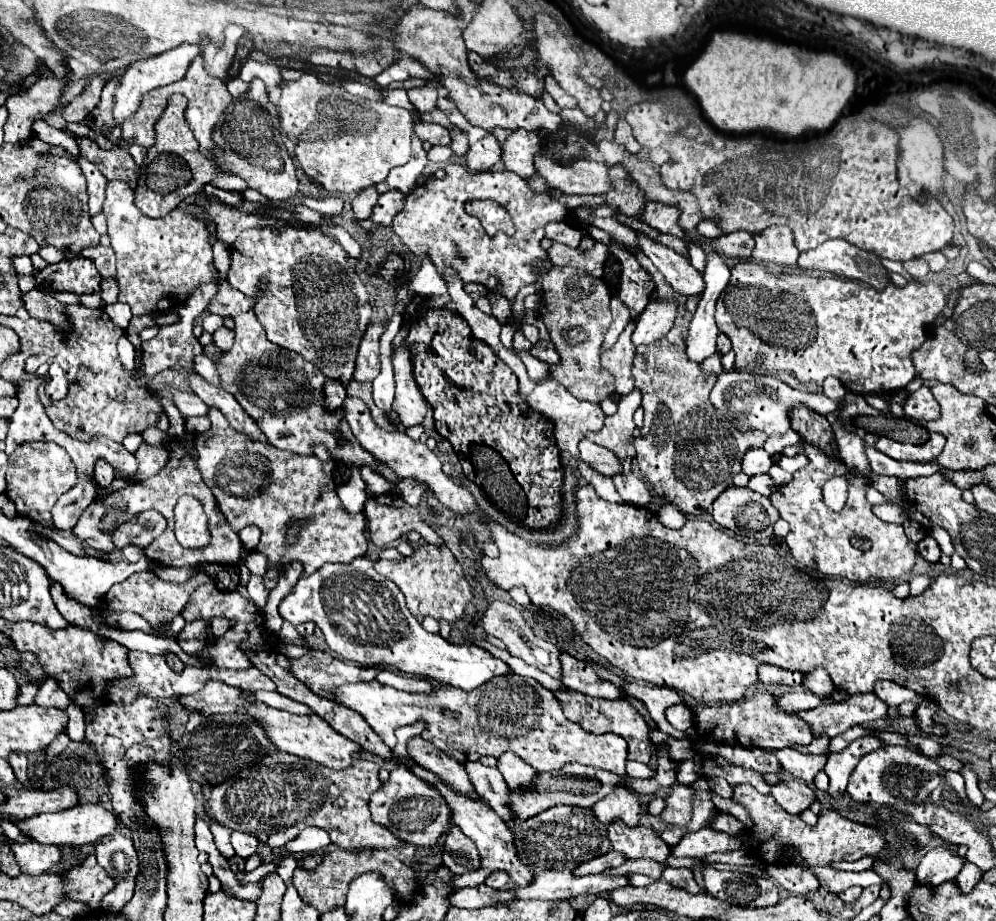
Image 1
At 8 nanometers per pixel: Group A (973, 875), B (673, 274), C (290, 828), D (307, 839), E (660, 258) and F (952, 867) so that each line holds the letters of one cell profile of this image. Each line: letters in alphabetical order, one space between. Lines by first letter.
A
B E
C
D
F

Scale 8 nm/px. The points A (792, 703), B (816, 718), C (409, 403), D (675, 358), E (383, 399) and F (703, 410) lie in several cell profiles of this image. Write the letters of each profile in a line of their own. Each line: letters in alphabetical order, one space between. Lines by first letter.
A
B
C
D F
E

